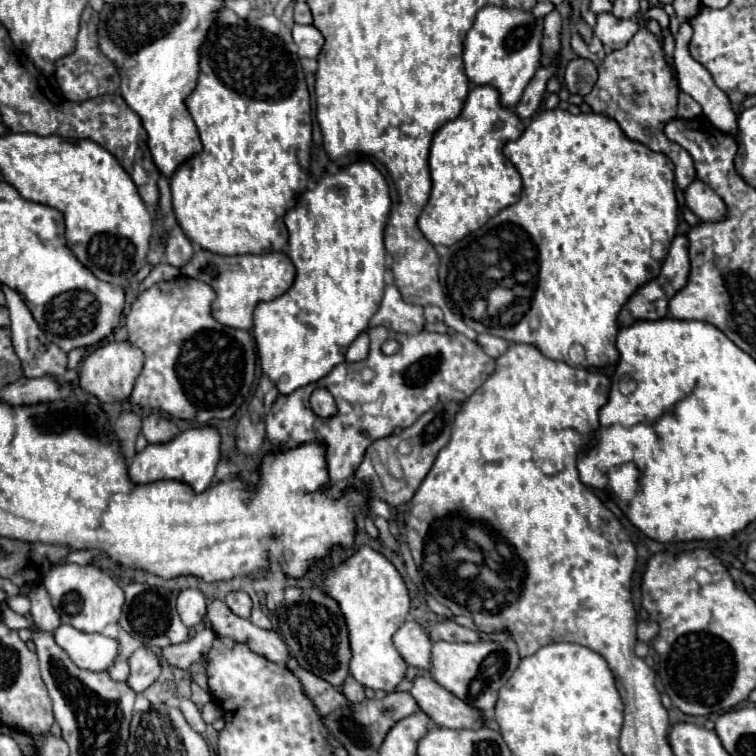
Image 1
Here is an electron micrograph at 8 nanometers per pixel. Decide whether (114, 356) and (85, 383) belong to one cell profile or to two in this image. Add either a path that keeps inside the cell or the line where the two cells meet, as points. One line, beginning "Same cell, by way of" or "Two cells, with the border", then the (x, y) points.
Same cell, by way of (90, 370)

